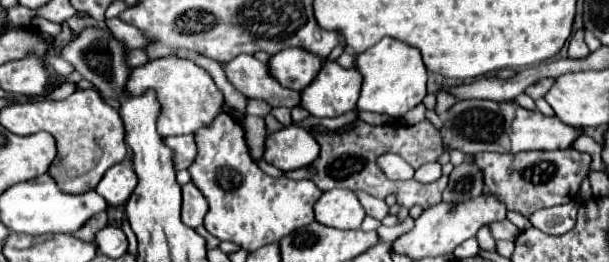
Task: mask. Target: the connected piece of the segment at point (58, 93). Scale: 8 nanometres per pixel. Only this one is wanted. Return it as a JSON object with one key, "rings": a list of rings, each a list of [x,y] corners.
{"rings":[[[63,82],[63,84],[61,84],[59,88],[55,88],[47,98],[51,98],[51,100],[61,100],[61,98],[71,96],[75,90],[77,90],[77,84],[75,84],[75,82]]]}

